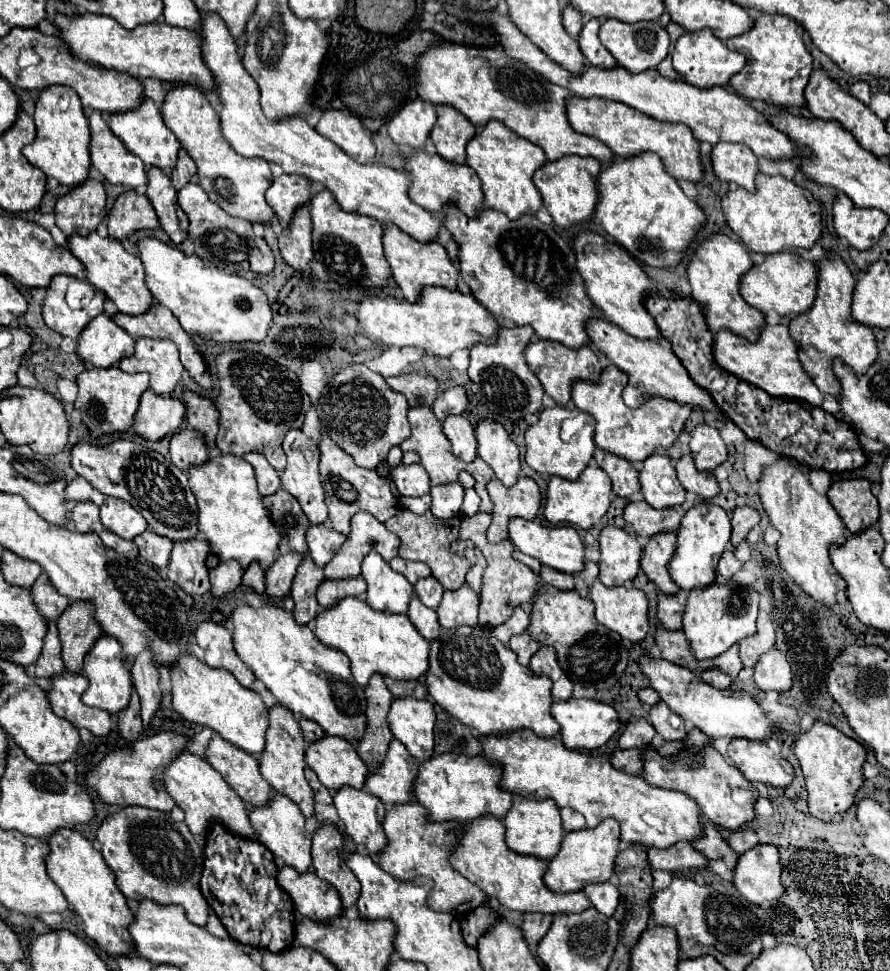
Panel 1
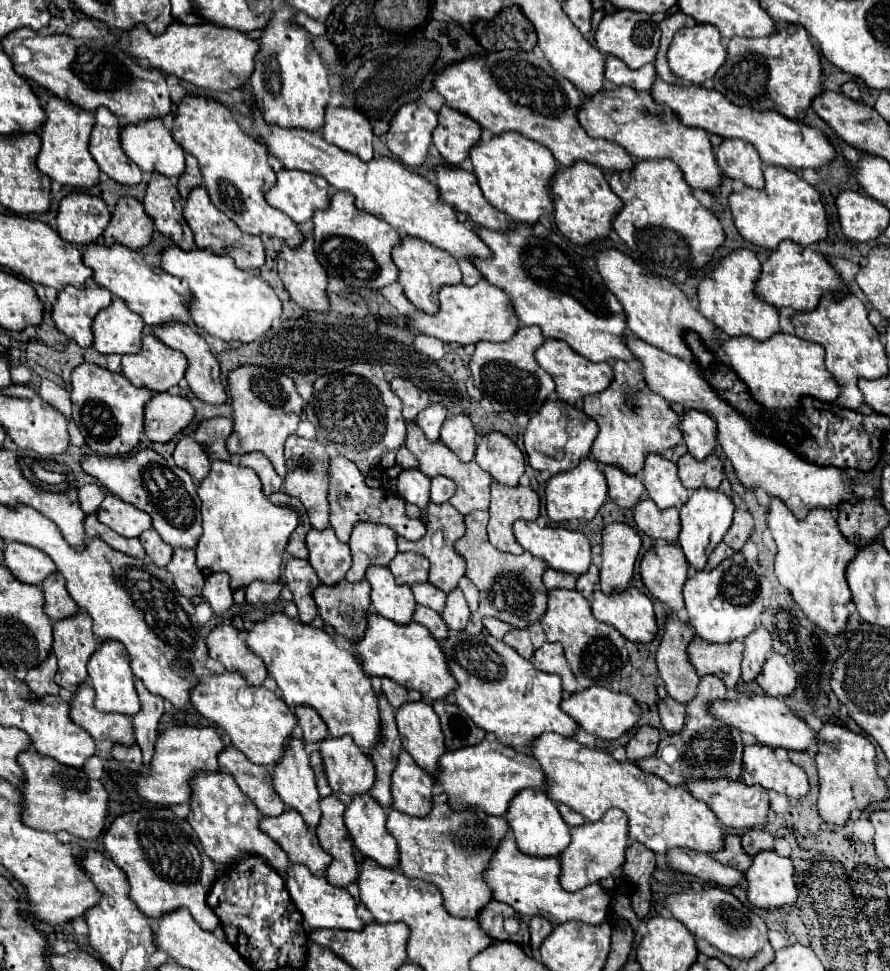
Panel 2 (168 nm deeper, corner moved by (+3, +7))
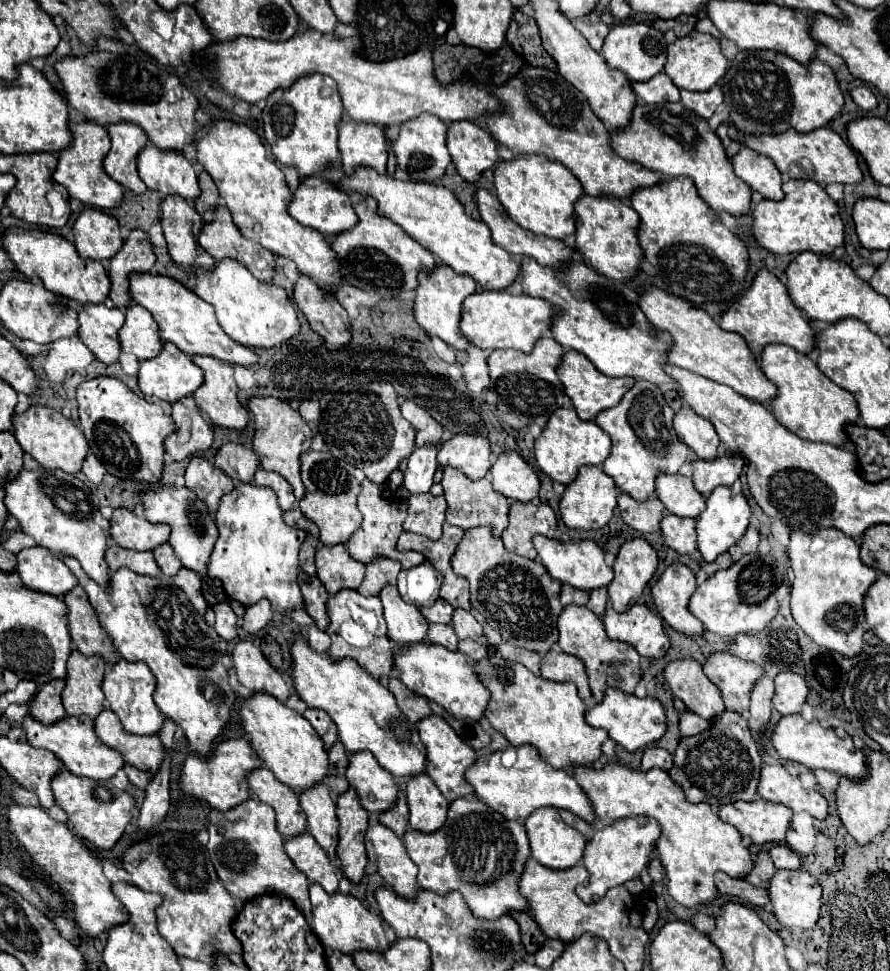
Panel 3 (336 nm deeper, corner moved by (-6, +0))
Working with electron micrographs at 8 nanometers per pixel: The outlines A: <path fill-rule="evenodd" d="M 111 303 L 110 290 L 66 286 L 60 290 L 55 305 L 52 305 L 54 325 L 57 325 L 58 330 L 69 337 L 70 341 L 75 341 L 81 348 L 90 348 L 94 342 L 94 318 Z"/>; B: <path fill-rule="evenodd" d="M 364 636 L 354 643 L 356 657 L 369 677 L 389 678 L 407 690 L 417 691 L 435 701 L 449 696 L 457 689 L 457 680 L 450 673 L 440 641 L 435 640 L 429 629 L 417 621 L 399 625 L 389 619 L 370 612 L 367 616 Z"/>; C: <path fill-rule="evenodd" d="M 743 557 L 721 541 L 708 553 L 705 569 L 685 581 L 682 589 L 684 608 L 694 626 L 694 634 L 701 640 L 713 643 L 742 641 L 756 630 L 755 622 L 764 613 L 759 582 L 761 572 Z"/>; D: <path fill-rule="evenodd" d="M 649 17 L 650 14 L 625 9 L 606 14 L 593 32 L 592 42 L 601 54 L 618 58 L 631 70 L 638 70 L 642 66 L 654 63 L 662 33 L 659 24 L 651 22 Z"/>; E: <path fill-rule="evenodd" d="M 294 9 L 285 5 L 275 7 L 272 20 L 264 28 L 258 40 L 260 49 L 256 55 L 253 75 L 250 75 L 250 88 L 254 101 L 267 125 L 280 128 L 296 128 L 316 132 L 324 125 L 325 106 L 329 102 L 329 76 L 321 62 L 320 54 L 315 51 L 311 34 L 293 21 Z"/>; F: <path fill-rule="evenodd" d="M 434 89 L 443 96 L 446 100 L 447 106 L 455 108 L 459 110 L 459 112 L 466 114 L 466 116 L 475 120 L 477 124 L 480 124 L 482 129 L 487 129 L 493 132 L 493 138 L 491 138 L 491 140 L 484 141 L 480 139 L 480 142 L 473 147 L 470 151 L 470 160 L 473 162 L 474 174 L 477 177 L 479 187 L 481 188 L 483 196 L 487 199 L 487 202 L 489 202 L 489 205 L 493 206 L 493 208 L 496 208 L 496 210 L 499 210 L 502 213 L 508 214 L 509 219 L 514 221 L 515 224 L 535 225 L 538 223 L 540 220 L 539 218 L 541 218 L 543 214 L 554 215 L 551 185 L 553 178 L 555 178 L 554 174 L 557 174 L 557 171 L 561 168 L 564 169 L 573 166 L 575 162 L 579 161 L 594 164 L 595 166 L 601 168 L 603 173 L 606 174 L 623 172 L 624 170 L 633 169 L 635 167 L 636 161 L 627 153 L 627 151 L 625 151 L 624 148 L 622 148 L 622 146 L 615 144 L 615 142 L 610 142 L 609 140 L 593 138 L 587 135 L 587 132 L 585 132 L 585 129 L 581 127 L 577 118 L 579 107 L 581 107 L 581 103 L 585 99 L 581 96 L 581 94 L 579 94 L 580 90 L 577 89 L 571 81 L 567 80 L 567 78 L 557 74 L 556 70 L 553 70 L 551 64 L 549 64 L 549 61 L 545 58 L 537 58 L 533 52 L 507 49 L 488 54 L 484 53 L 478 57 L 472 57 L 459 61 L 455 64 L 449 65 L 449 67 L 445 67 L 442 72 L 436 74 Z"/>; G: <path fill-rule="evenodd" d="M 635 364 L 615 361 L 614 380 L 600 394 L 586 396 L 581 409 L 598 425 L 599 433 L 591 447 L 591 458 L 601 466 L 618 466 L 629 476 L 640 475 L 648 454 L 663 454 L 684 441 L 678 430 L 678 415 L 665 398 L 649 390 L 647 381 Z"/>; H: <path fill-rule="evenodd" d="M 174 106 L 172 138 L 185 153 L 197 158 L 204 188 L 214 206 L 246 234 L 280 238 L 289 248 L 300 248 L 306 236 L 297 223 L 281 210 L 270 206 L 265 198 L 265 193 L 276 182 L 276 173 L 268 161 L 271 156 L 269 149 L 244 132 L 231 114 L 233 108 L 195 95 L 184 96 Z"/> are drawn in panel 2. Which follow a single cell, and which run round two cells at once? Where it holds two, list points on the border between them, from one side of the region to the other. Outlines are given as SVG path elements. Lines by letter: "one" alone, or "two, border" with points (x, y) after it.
A: one
B: one
C: two, border (736, 551), (731, 557), (727, 557), (711, 569), (704, 570)
D: one
E: one
F: two, border (493, 135), (517, 131), (525, 137), (535, 139), (552, 153), (561, 167)
G: one
H: one

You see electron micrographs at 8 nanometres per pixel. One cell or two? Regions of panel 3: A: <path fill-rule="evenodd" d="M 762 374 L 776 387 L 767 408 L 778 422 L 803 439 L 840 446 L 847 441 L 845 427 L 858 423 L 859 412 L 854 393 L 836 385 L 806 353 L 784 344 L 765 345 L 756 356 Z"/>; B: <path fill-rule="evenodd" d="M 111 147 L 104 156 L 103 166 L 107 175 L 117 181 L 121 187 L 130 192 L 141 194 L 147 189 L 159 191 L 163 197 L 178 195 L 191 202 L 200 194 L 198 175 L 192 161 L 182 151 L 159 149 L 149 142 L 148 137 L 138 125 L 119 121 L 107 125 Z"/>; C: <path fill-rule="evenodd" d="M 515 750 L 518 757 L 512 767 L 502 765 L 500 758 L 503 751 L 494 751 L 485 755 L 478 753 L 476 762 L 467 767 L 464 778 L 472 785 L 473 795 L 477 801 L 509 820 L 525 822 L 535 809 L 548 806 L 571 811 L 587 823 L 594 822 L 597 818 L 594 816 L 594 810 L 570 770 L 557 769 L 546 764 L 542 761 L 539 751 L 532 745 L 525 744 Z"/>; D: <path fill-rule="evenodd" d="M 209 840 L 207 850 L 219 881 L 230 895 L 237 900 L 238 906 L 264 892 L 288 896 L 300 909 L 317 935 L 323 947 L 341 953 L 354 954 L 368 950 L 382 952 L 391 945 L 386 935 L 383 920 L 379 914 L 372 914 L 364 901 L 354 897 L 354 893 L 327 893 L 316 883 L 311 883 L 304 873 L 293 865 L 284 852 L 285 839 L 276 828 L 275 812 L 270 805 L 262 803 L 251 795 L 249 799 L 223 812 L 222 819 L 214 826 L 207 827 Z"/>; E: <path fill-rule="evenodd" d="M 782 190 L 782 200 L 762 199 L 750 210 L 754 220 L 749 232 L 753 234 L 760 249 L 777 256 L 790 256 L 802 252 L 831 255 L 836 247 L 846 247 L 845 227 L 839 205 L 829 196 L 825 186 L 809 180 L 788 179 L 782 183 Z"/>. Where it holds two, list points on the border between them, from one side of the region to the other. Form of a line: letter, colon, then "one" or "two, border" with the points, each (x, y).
A: one
B: two, border (149, 142), (136, 156), (138, 176), (147, 188)
C: one
D: two, border (311, 883), (308, 886), (308, 897), (311, 905), (308, 919)
E: one

